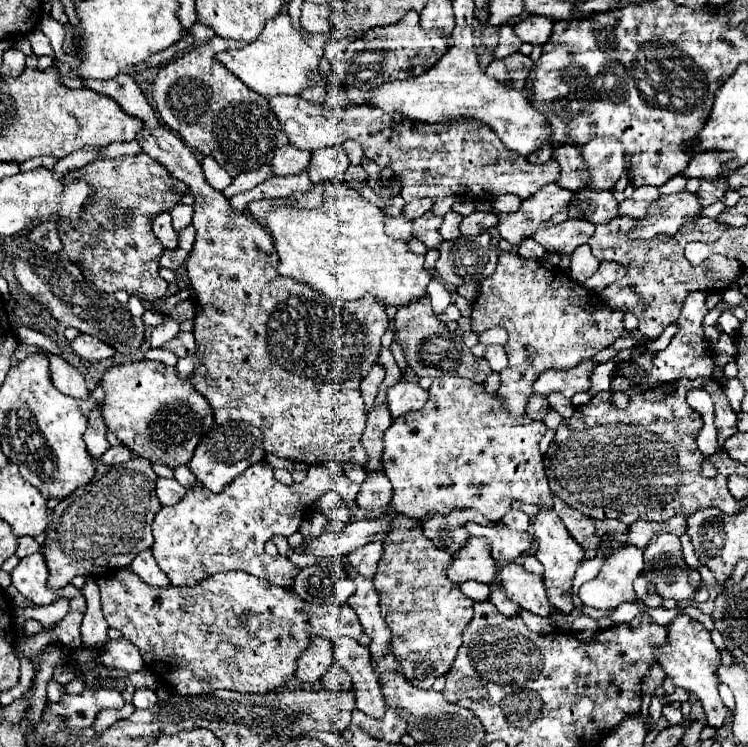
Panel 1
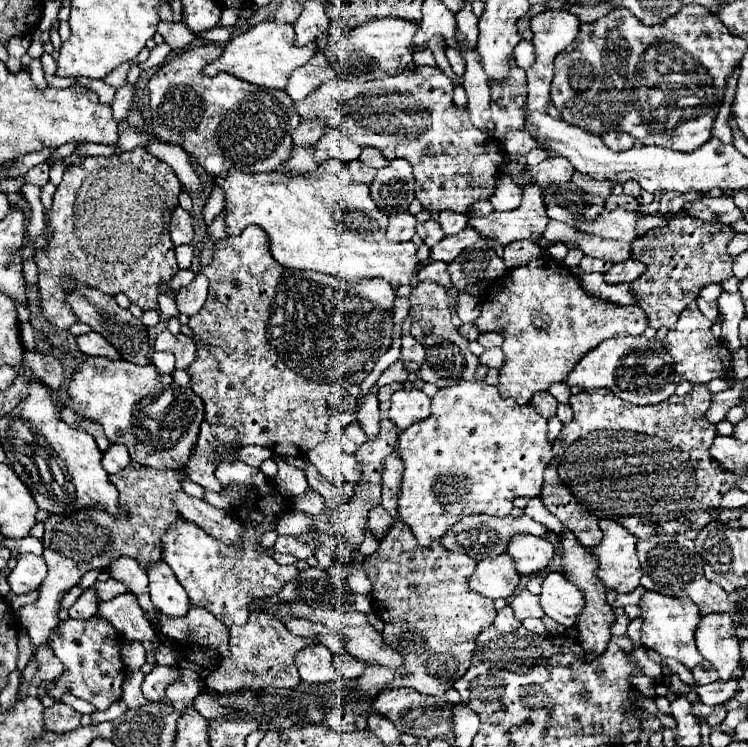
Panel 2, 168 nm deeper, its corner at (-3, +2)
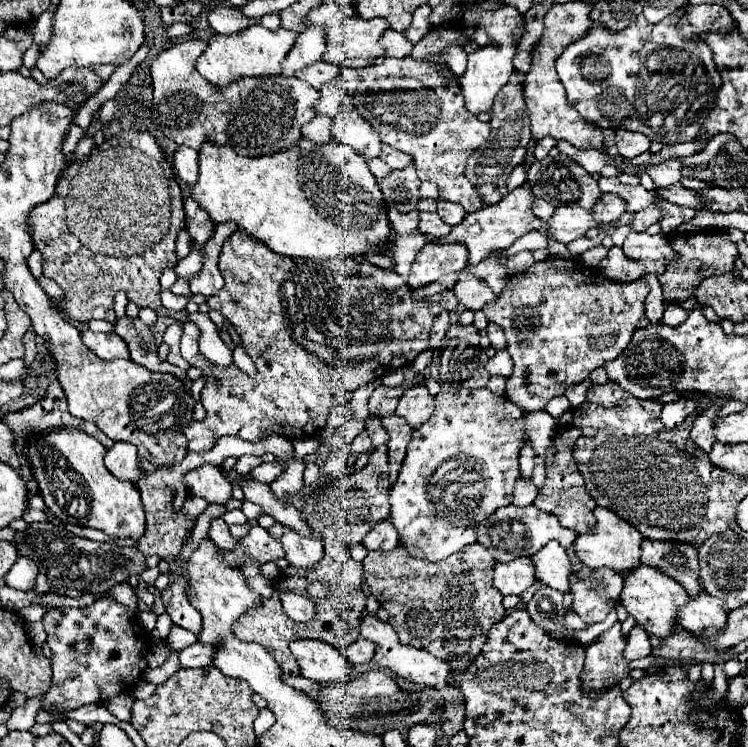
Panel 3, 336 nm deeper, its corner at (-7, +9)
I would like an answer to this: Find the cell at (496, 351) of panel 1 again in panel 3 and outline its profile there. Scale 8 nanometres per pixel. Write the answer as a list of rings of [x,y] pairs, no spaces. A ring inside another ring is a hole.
[[[503,349],[497,351],[495,357],[489,359],[489,363],[485,365],[485,369],[489,371],[489,375],[499,375],[499,377],[509,377],[513,373],[513,361],[511,355]]]

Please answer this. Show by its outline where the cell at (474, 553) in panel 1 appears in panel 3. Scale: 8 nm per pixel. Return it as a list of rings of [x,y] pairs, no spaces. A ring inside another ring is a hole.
[[[527,557],[509,561],[509,563],[497,563],[497,567],[495,567],[493,585],[503,595],[521,595],[535,581],[537,581],[535,565]]]

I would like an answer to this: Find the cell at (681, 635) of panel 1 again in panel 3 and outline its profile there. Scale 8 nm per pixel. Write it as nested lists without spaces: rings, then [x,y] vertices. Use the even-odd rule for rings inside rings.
[[[641,563],[639,569],[635,569],[635,573],[623,577],[623,591],[619,599],[623,607],[629,611],[629,615],[635,617],[639,627],[643,627],[647,633],[653,633],[655,637],[665,639],[675,631],[675,613],[681,605],[687,603],[689,597],[677,581],[671,581],[671,577],[667,577],[665,573],[659,573],[657,569],[651,569],[649,565]]]

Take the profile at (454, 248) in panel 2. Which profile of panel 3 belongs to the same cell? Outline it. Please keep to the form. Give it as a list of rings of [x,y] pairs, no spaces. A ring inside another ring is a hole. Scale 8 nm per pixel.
[[[425,243],[425,247],[417,253],[407,283],[411,289],[421,289],[429,283],[439,281],[443,275],[461,271],[467,265],[467,249],[461,243]]]

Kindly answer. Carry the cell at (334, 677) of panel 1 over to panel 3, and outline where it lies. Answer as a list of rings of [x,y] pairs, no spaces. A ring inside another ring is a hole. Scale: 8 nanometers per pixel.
[[[359,639],[359,641],[355,641],[355,643],[347,649],[347,659],[349,659],[353,665],[369,663],[369,661],[373,659],[373,651],[375,651],[375,647],[371,645],[371,641]]]

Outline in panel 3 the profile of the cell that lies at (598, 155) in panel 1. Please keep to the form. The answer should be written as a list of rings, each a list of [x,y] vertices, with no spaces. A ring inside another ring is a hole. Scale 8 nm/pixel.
[[[615,131],[615,145],[619,153],[627,159],[633,159],[641,153],[647,153],[651,147],[651,141],[643,137],[643,133],[633,133],[633,131]]]

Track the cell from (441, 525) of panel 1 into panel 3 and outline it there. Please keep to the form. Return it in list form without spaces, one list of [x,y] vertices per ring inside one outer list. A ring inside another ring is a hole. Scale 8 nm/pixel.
[[[507,505],[507,507],[499,509],[493,519],[487,519],[479,531],[483,533],[483,535],[479,535],[479,541],[485,547],[493,549],[497,545],[497,555],[495,555],[497,561],[511,561],[515,557],[533,557],[533,553],[537,553],[543,545],[547,545],[553,539],[557,539],[565,549],[569,549],[569,547],[573,547],[573,543],[577,539],[577,533],[573,529],[563,527],[555,515],[535,509],[535,505],[529,505],[523,509],[515,507],[515,505]]]

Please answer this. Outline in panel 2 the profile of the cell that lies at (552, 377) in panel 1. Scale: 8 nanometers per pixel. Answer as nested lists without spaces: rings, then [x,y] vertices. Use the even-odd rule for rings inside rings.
[[[693,302],[681,312],[679,324],[669,330],[663,342],[657,342],[655,338],[647,340],[643,336],[605,340],[599,348],[593,348],[583,356],[583,360],[579,360],[579,364],[569,372],[565,384],[583,390],[609,388],[629,404],[659,404],[667,400],[683,380],[701,384],[729,374],[731,350],[711,336],[711,322],[699,312],[697,302]]]

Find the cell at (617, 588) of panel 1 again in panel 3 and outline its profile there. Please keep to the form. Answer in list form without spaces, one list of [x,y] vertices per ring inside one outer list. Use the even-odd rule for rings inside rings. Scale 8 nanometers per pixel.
[[[595,507],[593,515],[597,519],[595,527],[591,527],[587,533],[581,533],[577,537],[577,541],[575,541],[577,557],[587,567],[609,567],[609,569],[613,569],[617,573],[633,571],[639,565],[643,535],[633,525],[629,525],[627,521],[623,521],[621,517],[617,517],[615,513],[611,513],[609,509]]]

